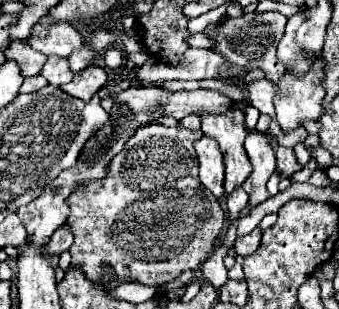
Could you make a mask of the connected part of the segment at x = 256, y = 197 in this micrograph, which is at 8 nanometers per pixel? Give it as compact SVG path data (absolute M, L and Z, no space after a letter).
M251 130L245 140L245 150L249 156L249 162L253 166L249 178L243 182L243 190L249 194L249 204L259 204L265 198L269 198L269 192L265 188L267 180L275 172L275 152L267 140L265 134Z

